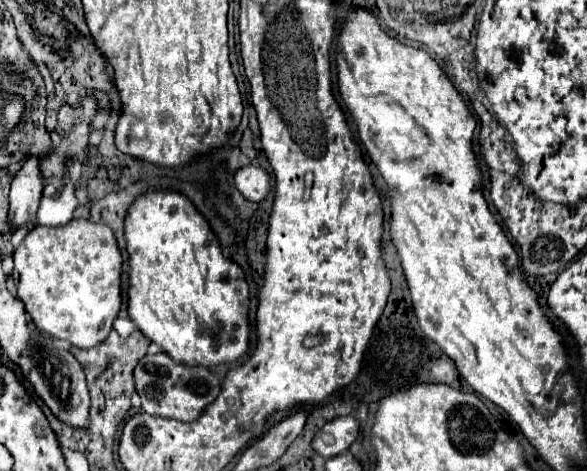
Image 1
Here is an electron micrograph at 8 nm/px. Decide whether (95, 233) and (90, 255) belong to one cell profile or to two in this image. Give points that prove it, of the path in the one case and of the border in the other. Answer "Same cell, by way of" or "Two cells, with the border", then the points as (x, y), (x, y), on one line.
Same cell, by way of (91, 244)

